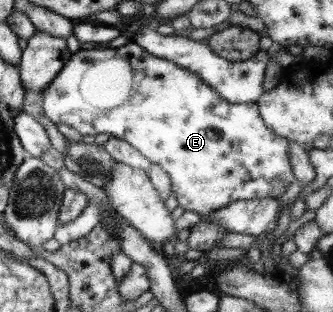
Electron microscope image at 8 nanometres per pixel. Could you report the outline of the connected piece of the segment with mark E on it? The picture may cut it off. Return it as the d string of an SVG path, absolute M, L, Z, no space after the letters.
M119 41L106 49L82 46L67 59L41 96L42 114L51 122L67 124L82 136L110 134L132 146L150 164L161 167L168 174L177 204L200 216L231 201L270 196L273 179L281 179L284 190L294 179L287 152L289 140L273 134L263 124L255 103L225 102L191 71L151 56L130 41Z

